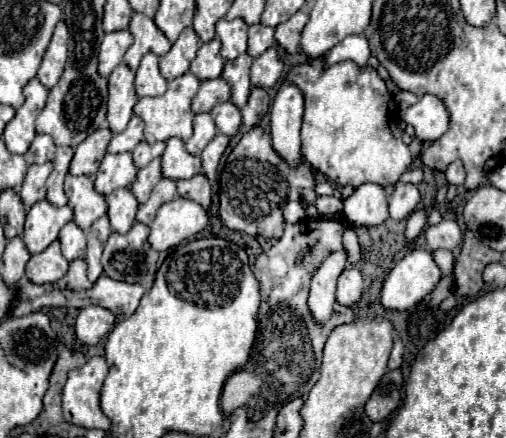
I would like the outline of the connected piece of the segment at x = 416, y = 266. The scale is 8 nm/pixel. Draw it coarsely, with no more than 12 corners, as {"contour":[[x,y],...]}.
{"contour":[[428,250],[408,252],[386,276],[382,306],[408,310],[440,282]]}

